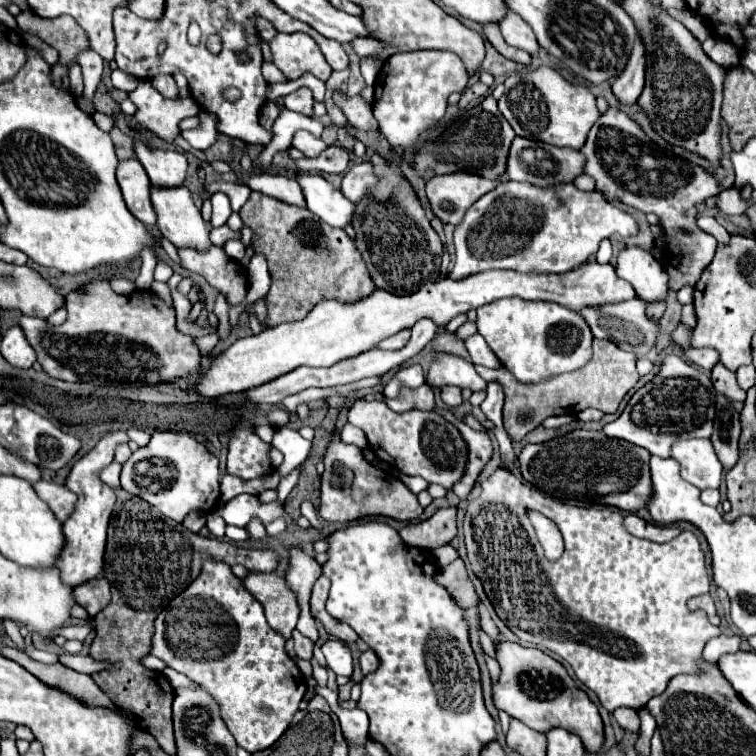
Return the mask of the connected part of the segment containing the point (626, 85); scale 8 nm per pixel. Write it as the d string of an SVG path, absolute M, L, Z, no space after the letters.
M637 31L631 57L623 73L613 81L611 89L621 103L635 103L645 85L645 43Z

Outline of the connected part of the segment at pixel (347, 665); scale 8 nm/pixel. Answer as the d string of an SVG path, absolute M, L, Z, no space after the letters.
M329 639L323 645L323 653L327 659L327 667L333 669L337 675L345 675L345 677L353 675L353 655L347 643L339 639Z

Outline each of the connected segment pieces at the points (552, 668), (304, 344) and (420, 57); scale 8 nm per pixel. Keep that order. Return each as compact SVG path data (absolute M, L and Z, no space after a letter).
M513 641L495 643L495 659L501 667L499 681L493 685L493 703L497 709L505 711L513 719L523 721L527 727L545 733L547 729L561 727L569 733L581 737L585 749L589 753L597 753L603 745L603 721L597 707L591 703L585 691L573 687L575 683L567 669L549 657L547 653L523 647Z
M589 261L571 273L559 275L535 275L535 273L511 273L511 271L479 271L463 279L439 279L427 283L423 289L411 295L393 295L383 289L375 289L371 295L355 301L321 301L301 321L283 323L271 329L263 329L259 335L237 339L229 349L217 353L193 385L201 397L221 397L227 393L241 393L251 387L277 379L301 365L307 367L331 367L341 359L355 357L373 349L381 339L411 329L419 319L431 319L437 327L445 327L455 315L467 313L491 301L503 297L521 297L525 301L555 301L567 309L579 311L583 305L603 305L611 301L627 301L635 297L635 289L621 277L617 277L613 265L599 265Z
M409 51L391 55L375 81L373 115L379 121L379 131L395 147L413 147L419 135L435 125L447 109L447 97L467 87L469 73L463 61L451 51Z

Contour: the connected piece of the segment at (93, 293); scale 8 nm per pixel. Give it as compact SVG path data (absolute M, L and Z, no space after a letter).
M97 281L87 287L87 293L69 293L69 315L63 325L53 327L45 319L29 315L21 315L17 325L35 349L45 373L61 381L151 387L159 381L187 377L201 367L195 337L177 329L175 309L151 289L117 295L107 281Z

